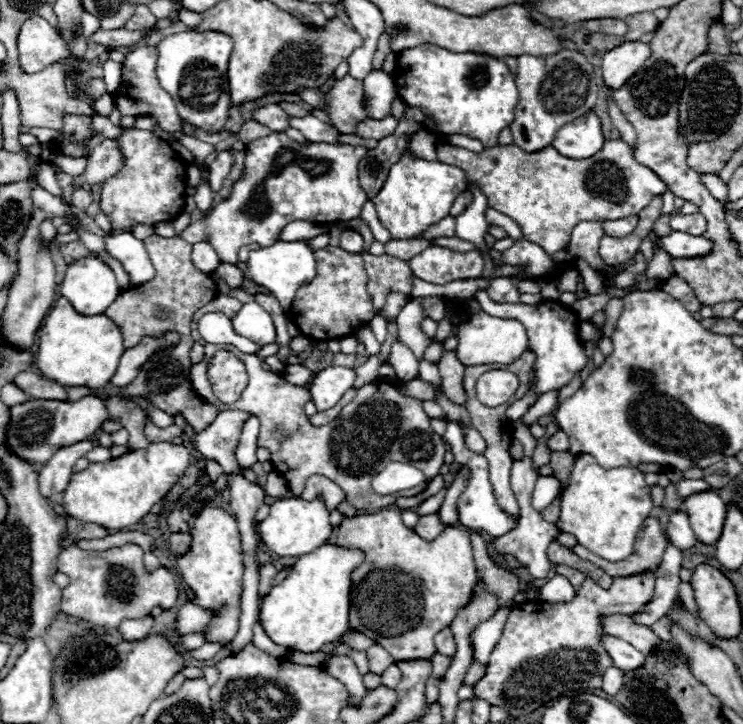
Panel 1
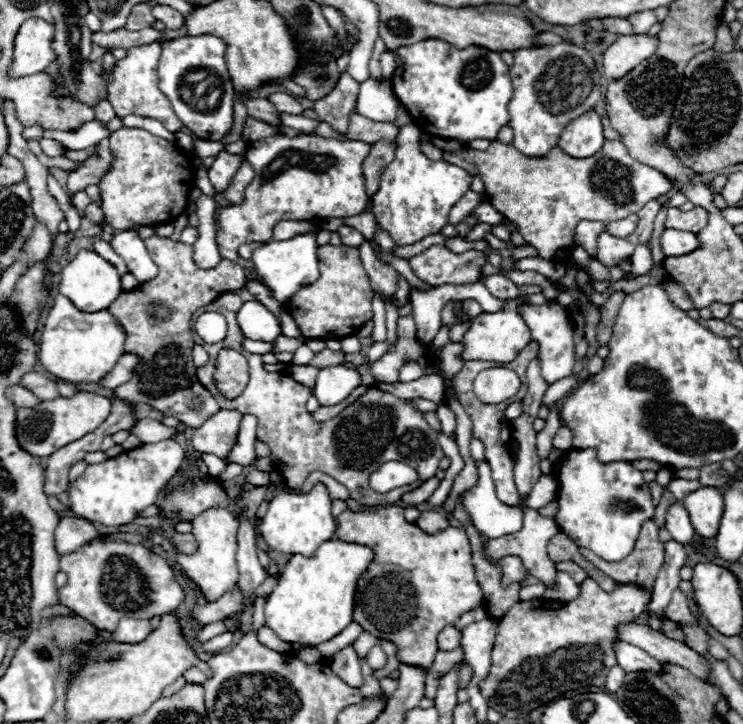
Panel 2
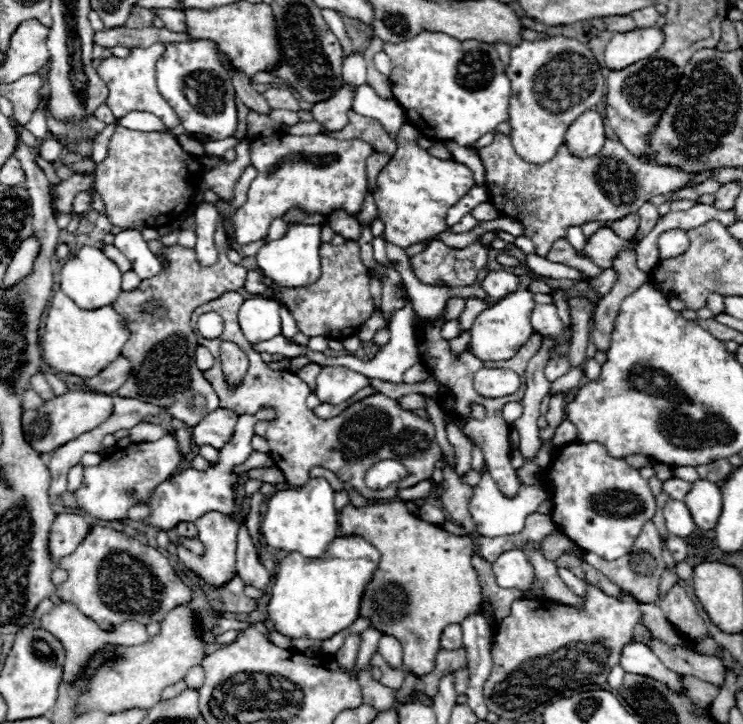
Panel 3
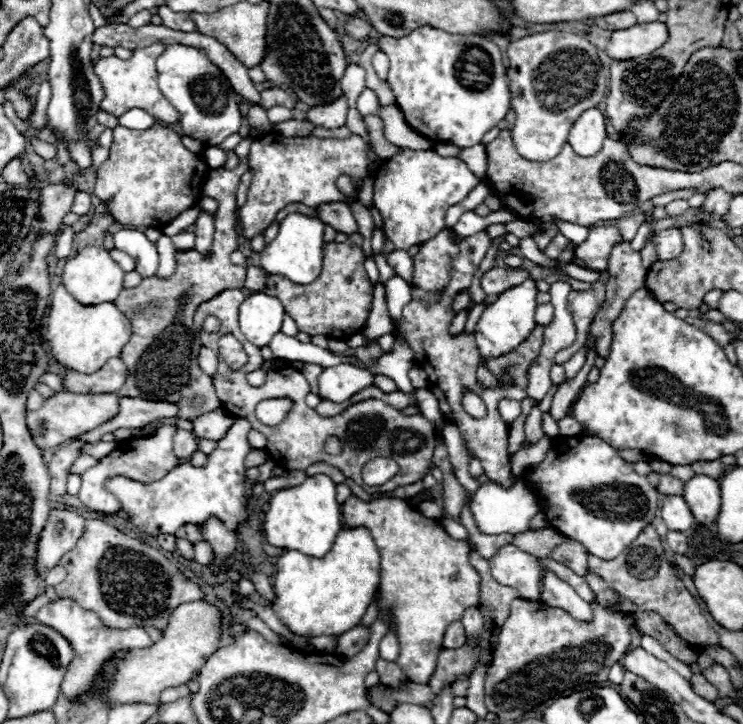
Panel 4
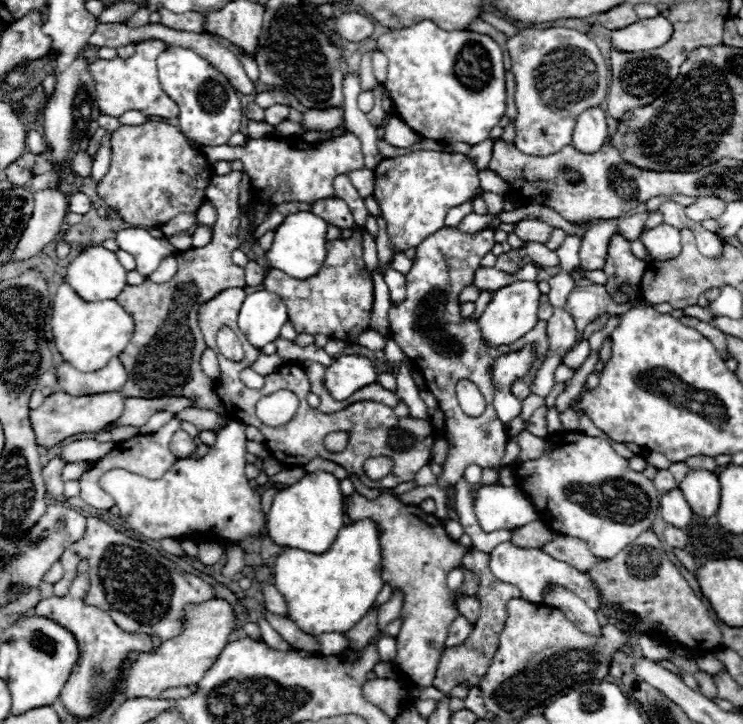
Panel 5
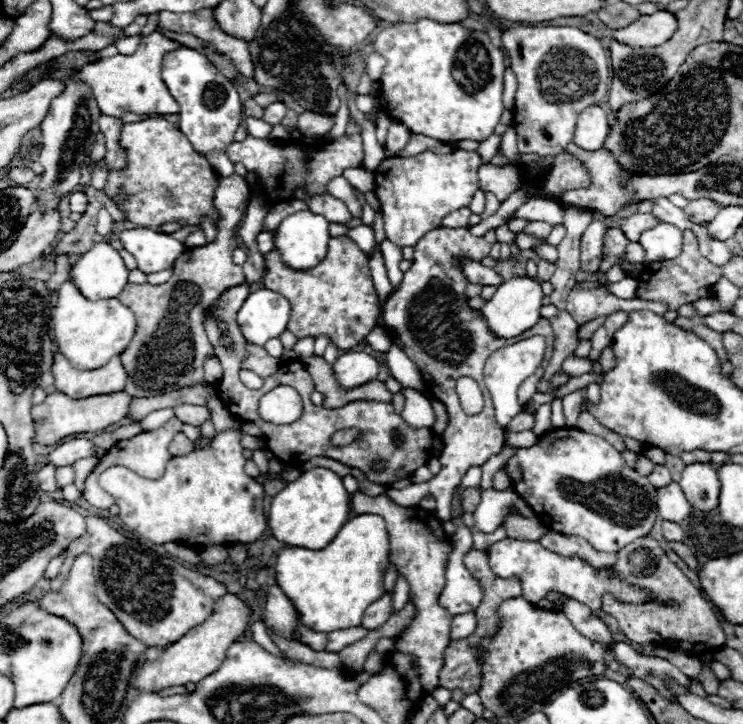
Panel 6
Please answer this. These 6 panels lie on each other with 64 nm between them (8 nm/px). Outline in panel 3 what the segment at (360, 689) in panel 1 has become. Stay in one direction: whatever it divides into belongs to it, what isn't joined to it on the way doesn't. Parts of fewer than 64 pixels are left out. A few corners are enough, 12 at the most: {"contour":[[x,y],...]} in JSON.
{"contour":[[350,634],[334,654],[342,668],[352,668],[362,636]]}

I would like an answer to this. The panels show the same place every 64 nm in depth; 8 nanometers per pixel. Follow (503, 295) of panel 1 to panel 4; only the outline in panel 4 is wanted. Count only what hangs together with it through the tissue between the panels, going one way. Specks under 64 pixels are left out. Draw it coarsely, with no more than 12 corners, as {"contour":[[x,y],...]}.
{"contour":[[492,268],[482,274],[486,294],[500,294],[528,280],[528,270]]}

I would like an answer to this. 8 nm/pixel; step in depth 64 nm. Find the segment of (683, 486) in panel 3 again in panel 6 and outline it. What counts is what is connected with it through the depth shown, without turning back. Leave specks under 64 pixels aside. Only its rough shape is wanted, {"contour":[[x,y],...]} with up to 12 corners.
{"contour":[[654,466],[648,480],[656,488],[672,482],[668,468]]}

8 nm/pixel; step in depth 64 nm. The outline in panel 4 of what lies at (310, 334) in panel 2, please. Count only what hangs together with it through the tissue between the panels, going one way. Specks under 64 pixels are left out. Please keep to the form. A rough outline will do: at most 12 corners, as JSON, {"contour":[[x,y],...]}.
{"contour":[[362,236],[324,244],[320,278],[272,274],[300,332],[348,340],[372,306]]}

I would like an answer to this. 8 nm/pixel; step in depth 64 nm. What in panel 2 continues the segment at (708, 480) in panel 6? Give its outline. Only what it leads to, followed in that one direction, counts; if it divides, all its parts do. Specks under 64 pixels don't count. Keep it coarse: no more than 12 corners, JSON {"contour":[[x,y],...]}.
{"contour":[[700,486],[688,498],[692,526],[716,536],[724,512],[718,488]]}

